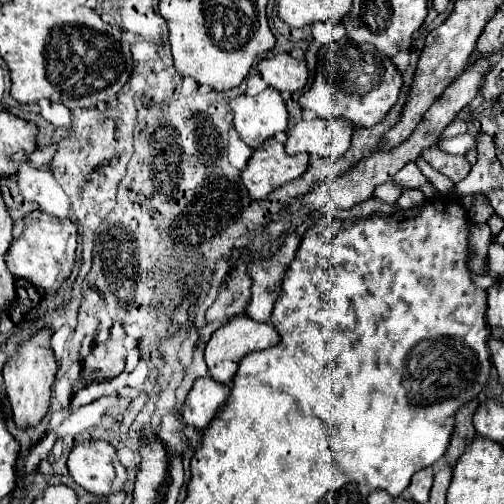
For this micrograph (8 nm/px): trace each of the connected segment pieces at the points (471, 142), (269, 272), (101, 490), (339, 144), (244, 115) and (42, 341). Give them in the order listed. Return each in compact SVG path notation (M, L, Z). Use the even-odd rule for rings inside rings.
M466 132L466 134L460 134L456 138L450 138L448 142L442 140L438 142L438 148L444 150L444 152L450 152L450 154L466 154L468 150L476 150L476 144L478 144L478 138L474 132Z
M296 232L288 234L284 244L272 258L256 258L246 266L252 280L252 298L246 314L256 322L268 322L272 314L274 300L280 292L280 276L288 262L294 258L300 246L300 236Z
M108 442L78 444L68 456L68 470L76 484L100 498L116 494L128 480L128 470Z
M344 118L300 120L288 132L286 152L290 156L306 152L324 158L340 158L350 148L352 132L352 122L346 122Z
M266 88L256 96L238 96L230 102L234 112L234 128L238 136L256 150L262 142L274 136L278 130L288 128L288 110L280 98L280 92Z
M42 330L32 340L24 342L18 348L18 354L12 356L4 364L2 376L4 376L6 396L10 402L12 420L14 420L16 428L20 428L20 430L34 428L44 420L44 416L50 408L50 396L52 396L52 384L54 384L56 372L58 372L58 364L56 364L54 352L50 348L50 332L48 330Z

